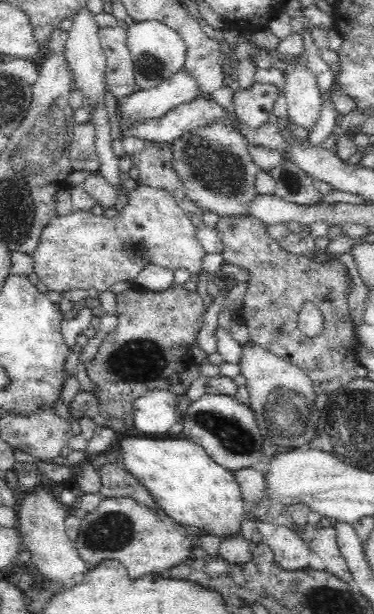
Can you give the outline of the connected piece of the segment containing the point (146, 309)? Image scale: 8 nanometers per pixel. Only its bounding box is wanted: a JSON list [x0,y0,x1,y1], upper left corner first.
[68,287,207,435]

